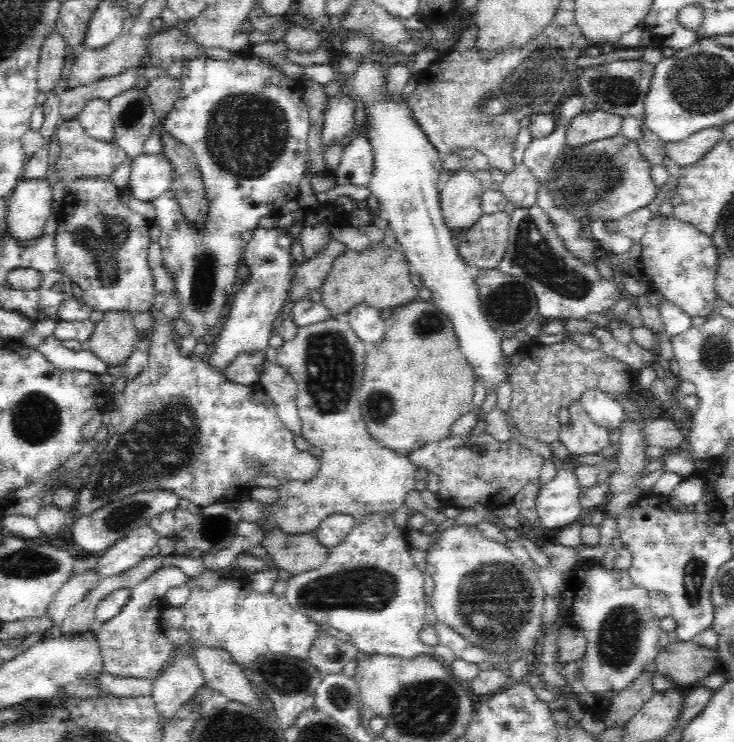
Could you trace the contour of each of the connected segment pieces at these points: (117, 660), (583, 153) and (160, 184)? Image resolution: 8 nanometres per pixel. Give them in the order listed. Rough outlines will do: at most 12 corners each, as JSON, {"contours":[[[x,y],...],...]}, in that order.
{"contours":[[[158,569],[129,589],[93,636],[103,673],[156,681],[178,649],[164,634],[164,593]],[[621,132],[566,147],[556,203],[601,220],[652,205],[659,191],[637,139]],[[162,153],[132,161],[129,198],[171,191],[174,163]]]}

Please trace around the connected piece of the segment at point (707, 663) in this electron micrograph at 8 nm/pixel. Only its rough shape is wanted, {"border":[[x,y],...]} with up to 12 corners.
{"border":[[678,638],[657,654],[659,674],[694,685],[714,672],[716,652]]}

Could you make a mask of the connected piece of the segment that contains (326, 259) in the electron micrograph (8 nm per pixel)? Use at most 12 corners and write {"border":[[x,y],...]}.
{"border":[[331,239],[298,266],[289,292],[293,301],[320,290],[333,263],[344,256]]}

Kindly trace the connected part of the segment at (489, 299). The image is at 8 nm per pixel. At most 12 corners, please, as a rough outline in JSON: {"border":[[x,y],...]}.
{"border":[[475,272],[483,316],[503,339],[540,318],[530,285]]}

